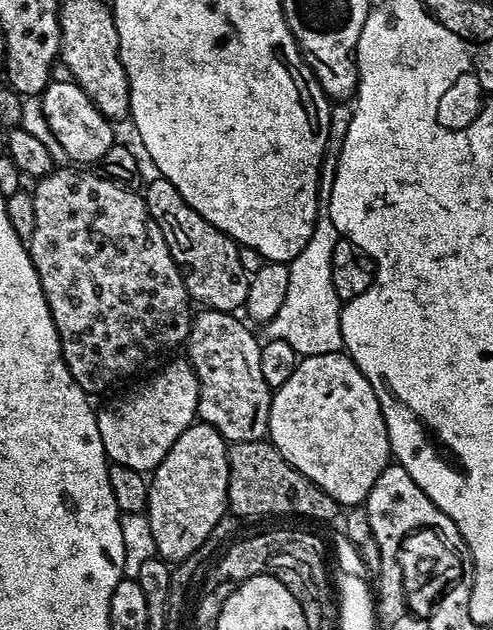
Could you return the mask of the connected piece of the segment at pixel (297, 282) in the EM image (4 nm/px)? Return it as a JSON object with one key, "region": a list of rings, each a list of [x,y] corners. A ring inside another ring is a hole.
{"region":[[[322,186],[318,190],[318,217],[314,223],[312,230],[312,238],[308,238],[308,242],[304,246],[304,250],[300,250],[300,254],[296,254],[294,260],[289,261],[290,269],[288,270],[288,294],[284,294],[284,306],[280,306],[280,310],[276,310],[276,314],[265,325],[266,336],[272,340],[283,340],[288,342],[288,346],[292,346],[292,350],[297,352],[299,357],[319,356],[326,358],[329,353],[326,348],[333,348],[334,344],[344,344],[342,338],[342,304],[334,308],[334,297],[336,294],[336,286],[332,286],[332,250],[336,250],[336,242],[340,239],[336,230],[336,222],[332,222],[330,217],[330,189]]]}

